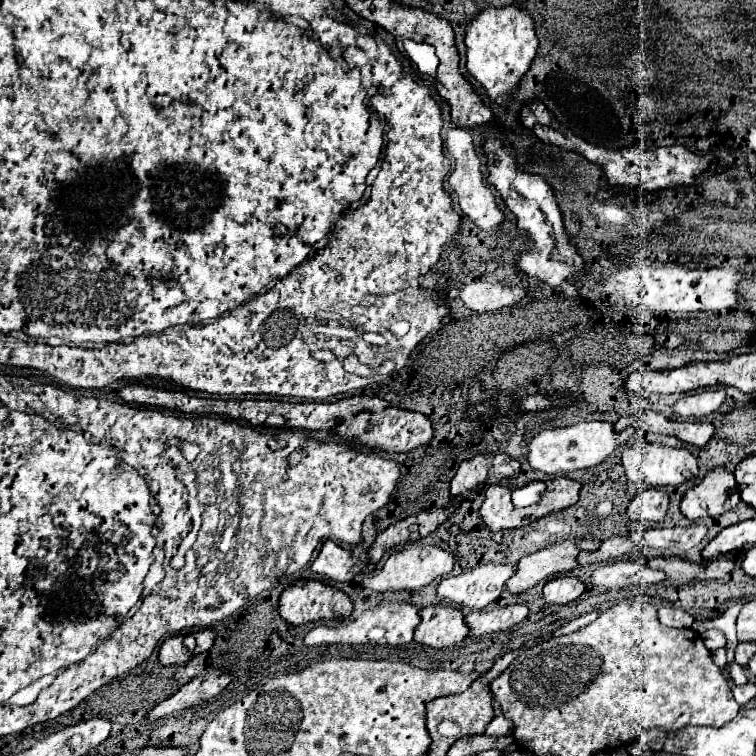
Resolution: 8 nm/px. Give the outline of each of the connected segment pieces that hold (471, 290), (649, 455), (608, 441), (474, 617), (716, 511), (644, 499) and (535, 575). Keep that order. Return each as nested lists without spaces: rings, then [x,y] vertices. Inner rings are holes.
[[[482,280],[448,292],[448,297],[460,298],[474,312],[494,312],[520,302],[524,296],[526,296],[526,290],[522,288],[506,288],[502,284],[490,284]]]
[[[646,438],[630,442],[622,452],[622,464],[630,482],[644,484],[646,488],[678,488],[680,484],[694,480],[698,476],[696,458],[686,448],[668,448],[662,444],[648,444]]]
[[[580,422],[568,428],[554,428],[540,432],[528,446],[528,462],[534,470],[542,470],[550,476],[564,476],[568,472],[586,470],[602,464],[608,456],[614,454],[618,446],[622,446],[620,434],[614,430],[610,422]]]
[[[512,604],[506,608],[494,608],[490,612],[470,612],[464,620],[470,628],[470,638],[482,638],[494,632],[506,632],[528,616],[524,604]]]
[[[712,470],[698,486],[684,494],[680,510],[690,522],[698,522],[706,518],[718,518],[736,508],[738,502],[740,496],[736,492],[734,474],[726,470]]]
[[[642,490],[628,504],[628,520],[640,524],[660,524],[666,518],[668,496],[662,490]]]
[[[591,536],[586,540],[564,540],[560,544],[552,544],[544,550],[538,550],[534,554],[524,556],[518,562],[516,574],[506,582],[506,588],[510,594],[522,594],[530,588],[534,588],[538,582],[570,574],[578,564],[576,558],[582,550],[595,550],[596,539]],[[595,541],[595,542],[594,542]],[[595,548],[595,549],[594,549]]]

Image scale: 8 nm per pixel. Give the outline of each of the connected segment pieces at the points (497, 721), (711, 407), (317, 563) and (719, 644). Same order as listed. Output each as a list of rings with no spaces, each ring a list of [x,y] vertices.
[[[500,714],[500,716],[496,716],[496,718],[488,724],[486,734],[490,734],[490,736],[504,736],[504,734],[512,734],[512,722]]]
[[[712,388],[696,390],[674,404],[674,414],[678,420],[690,420],[690,418],[700,420],[704,416],[714,414],[724,400],[726,400],[724,390],[712,390]]]
[[[326,540],[318,558],[312,562],[312,572],[334,582],[350,582],[360,572],[369,573],[368,568],[356,558],[352,558],[346,550],[336,546],[332,540]]]
[[[710,629],[701,634],[703,642],[710,651],[725,647],[726,639],[724,634],[718,629]]]

